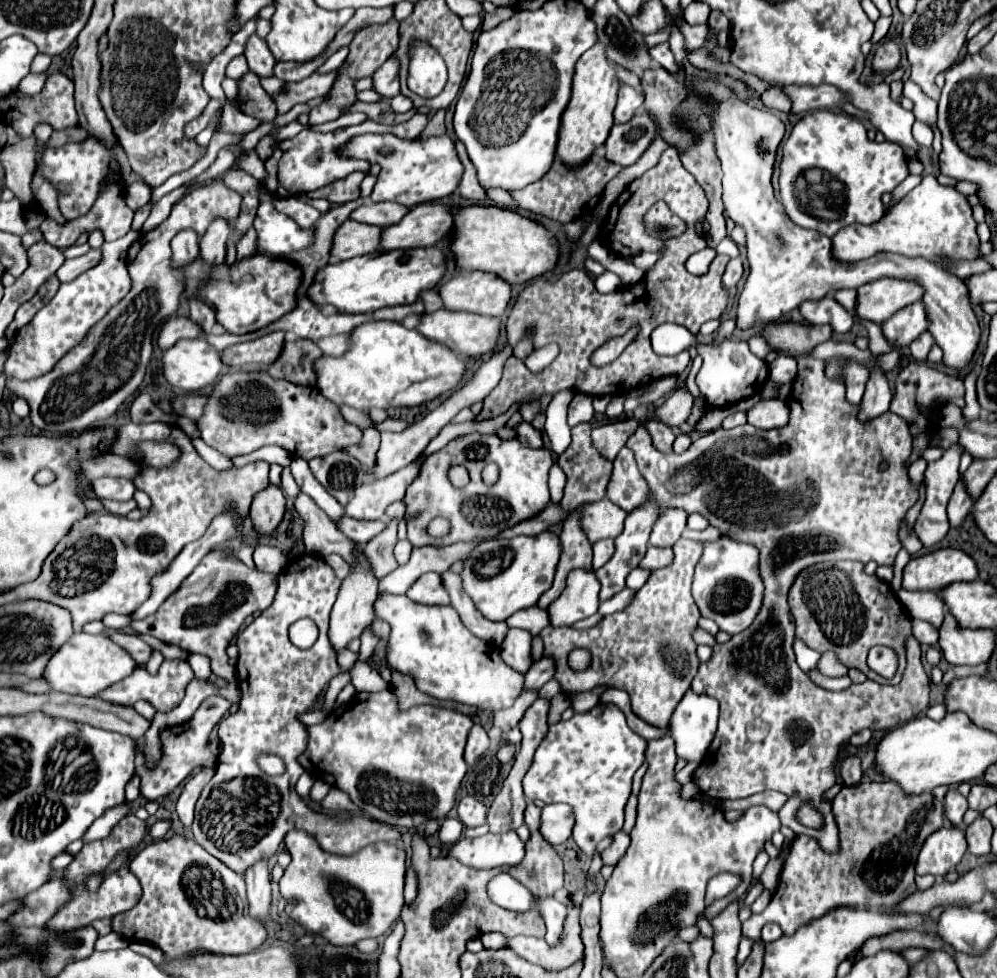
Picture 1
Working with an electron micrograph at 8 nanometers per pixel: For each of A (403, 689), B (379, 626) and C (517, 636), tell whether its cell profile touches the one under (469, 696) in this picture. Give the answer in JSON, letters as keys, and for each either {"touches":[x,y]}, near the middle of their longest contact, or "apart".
{"A":{"touches":[414,683]},"B":{"touches":[388,624]},"C":{"touches":[509,664]}}

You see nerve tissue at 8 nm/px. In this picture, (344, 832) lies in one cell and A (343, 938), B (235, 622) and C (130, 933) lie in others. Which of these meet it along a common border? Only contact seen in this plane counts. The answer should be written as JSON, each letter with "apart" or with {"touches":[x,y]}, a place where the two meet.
{"A":{"touches":[320,845]},"B":{"touches":[274,595]},"C":{"touches":[215,856]}}

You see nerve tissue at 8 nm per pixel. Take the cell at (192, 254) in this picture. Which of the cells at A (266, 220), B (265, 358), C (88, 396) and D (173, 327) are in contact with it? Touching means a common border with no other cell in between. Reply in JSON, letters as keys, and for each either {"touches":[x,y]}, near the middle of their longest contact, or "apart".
{"A":"apart","B":"apart","C":{"touches":[171,248]},"D":"apart"}

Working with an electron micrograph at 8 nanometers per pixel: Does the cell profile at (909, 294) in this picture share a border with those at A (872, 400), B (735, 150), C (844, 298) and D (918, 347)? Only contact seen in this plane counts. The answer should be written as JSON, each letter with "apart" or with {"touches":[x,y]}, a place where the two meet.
{"A":"apart","B":{"touches":[898,277]},"C":{"touches":[856,302]},"D":"apart"}

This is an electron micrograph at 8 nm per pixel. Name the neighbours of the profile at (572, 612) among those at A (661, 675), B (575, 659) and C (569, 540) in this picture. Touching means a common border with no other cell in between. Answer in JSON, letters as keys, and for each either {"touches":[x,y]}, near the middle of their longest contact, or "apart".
{"A":{"touches":[560,626]},"B":"apart","C":{"touches":[566,581]}}

